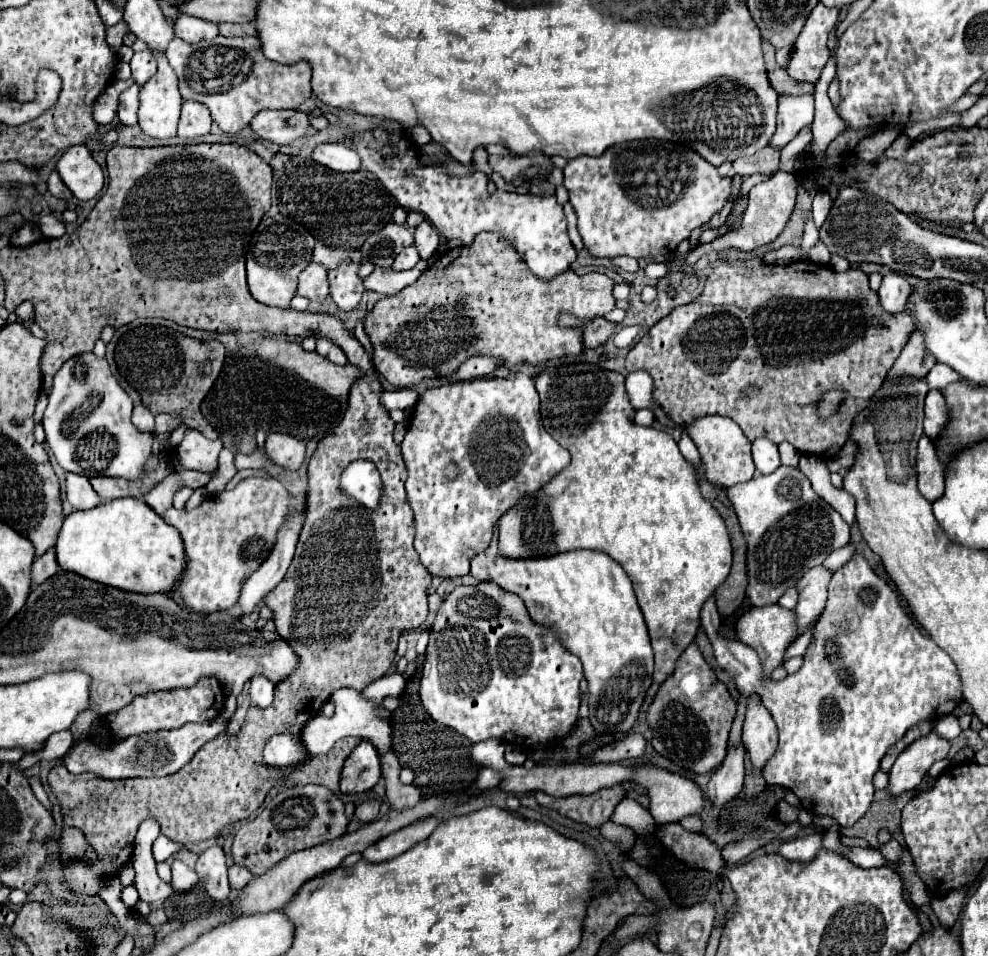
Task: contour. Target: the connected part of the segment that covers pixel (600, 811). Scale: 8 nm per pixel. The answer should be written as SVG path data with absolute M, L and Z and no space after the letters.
M613 785L601 789L591 795L573 795L573 797L547 797L545 793L535 793L539 805L559 811L561 815L587 825L587 827L601 827L605 821L611 819L615 805L625 799L625 789L621 785Z

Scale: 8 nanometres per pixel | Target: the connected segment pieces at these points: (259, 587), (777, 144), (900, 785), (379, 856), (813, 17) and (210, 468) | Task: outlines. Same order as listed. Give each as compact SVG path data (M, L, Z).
M305 509L293 511L293 515L289 515L285 523L279 527L275 547L271 549L267 561L263 561L263 565L259 565L259 569L243 585L241 599L239 599L239 605L243 609L241 615L249 615L253 607L261 603L265 593L275 589L275 585L285 577L287 567L295 553L295 545L297 545L297 537L301 533L303 521L305 521Z
M813 95L779 97L777 131L771 137L769 145L775 149L783 149L805 125L813 123L813 117L815 117Z
M931 731L925 737L919 737L897 757L889 773L889 791L893 795L901 795L903 791L915 789L925 777L927 769L935 761L945 759L947 753L949 753L949 741L939 737L935 731Z
M429 817L425 821L417 821L417 823L409 825L407 829L399 829L399 831L395 831L391 835L379 839L375 845L367 847L363 851L363 859L371 861L371 863L393 859L393 857L405 853L407 849L411 849L413 845L425 841L439 823L441 821L437 817Z
M817 3L817 7L811 11L795 41L795 49L787 65L791 79L807 83L819 81L821 71L831 57L827 49L827 35L835 27L837 15L839 9L829 9L823 3Z
M193 429L185 435L185 439L175 449L175 459L173 459L175 469L177 471L193 469L203 473L213 473L217 469L217 457L221 449L223 449L221 439L209 441L199 431Z

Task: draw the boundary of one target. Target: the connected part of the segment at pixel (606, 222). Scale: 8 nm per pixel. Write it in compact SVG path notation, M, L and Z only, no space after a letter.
M643 139L643 141L625 141L609 147L601 157L577 157L569 161L563 169L563 185L569 191L569 201L579 217L579 233L585 241L585 249L595 257L657 257L673 251L681 241L689 239L691 231L703 227L711 221L715 213L731 197L731 177L719 175L717 167L699 157L691 147L661 141L661 139Z

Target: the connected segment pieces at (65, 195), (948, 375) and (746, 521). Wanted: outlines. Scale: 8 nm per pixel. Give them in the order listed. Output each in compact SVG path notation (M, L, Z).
M53 171L51 175L49 175L49 181L47 181L47 187L49 187L49 193L51 195L55 195L57 199L71 199L73 195L71 195L71 191L65 187L65 183L61 181L61 177L59 177L59 173L57 171Z
M937 363L925 379L927 379L927 383L929 383L931 389L945 389L947 383L965 381L961 375L957 375L955 371L951 371L951 369L949 369L947 365L943 365L943 363Z
M779 467L771 475L759 475L747 483L727 488L727 497L735 509L741 531L747 541L747 589L745 595L755 607L775 605L779 597L797 585L797 581L813 567L821 565L827 555L849 543L849 525L831 505L827 505L803 477L797 467Z

